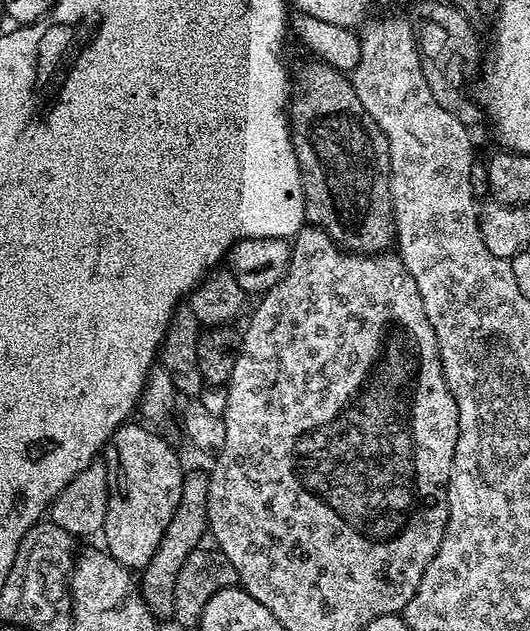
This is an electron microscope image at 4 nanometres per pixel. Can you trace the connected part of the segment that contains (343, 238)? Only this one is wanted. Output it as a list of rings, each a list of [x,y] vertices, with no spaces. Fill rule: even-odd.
[[[312,62],[300,72],[300,77],[295,77],[294,91],[290,96],[290,127],[292,130],[292,149],[296,155],[296,161],[300,167],[300,177],[304,187],[304,214],[309,225],[321,228],[327,232],[328,237],[335,244],[353,254],[379,254],[389,251],[393,247],[396,239],[396,216],[392,212],[392,191],[390,190],[390,154],[388,153],[388,139],[386,134],[370,118],[366,106],[358,102],[358,94],[354,90],[351,79],[338,69],[331,68],[330,65],[321,62]]]

